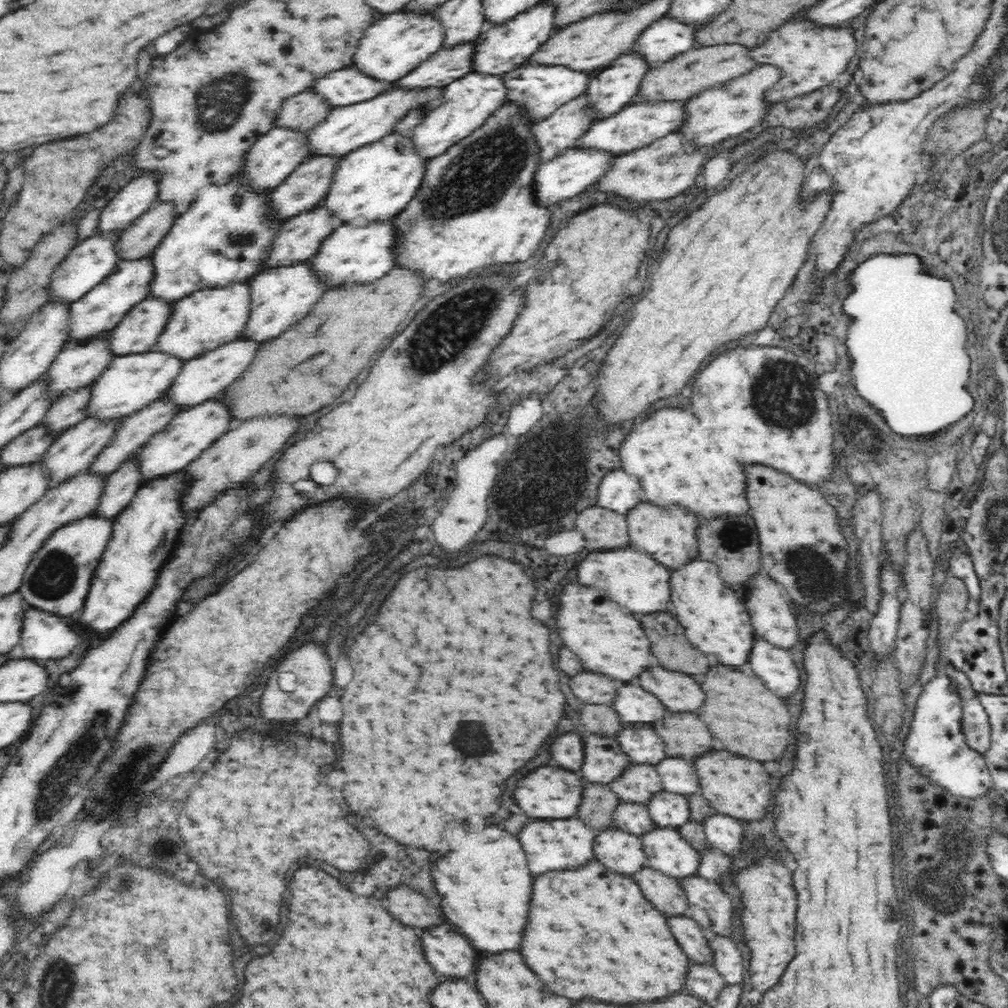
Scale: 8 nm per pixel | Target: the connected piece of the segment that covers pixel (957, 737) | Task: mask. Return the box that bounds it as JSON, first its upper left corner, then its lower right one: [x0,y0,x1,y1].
[903,672,992,797]

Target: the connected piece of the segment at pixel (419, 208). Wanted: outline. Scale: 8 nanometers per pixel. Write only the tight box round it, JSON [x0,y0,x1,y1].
[394,99,552,280]

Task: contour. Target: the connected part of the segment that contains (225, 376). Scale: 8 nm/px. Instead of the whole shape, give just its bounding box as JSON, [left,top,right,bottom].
[165,336,260,410]

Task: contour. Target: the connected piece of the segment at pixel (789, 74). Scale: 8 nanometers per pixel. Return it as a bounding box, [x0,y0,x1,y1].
[750,18,856,102]

